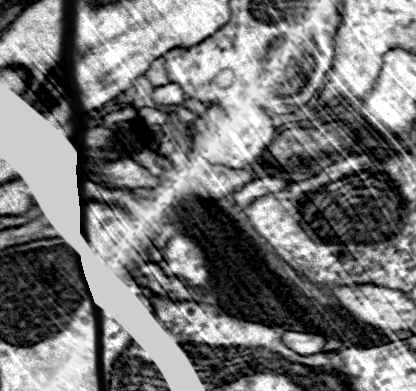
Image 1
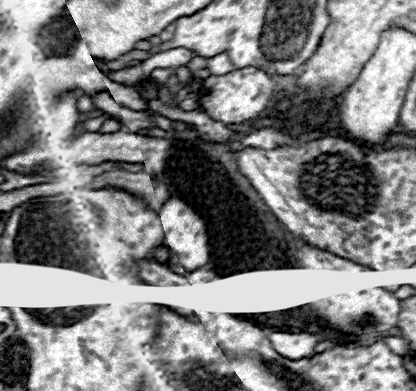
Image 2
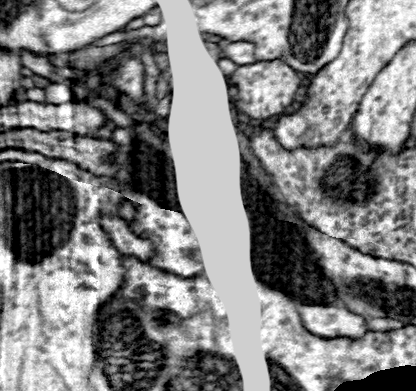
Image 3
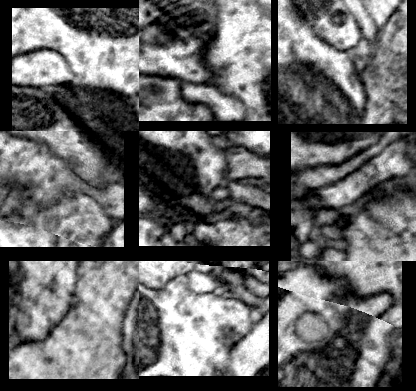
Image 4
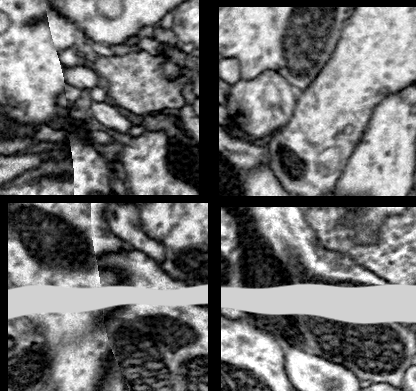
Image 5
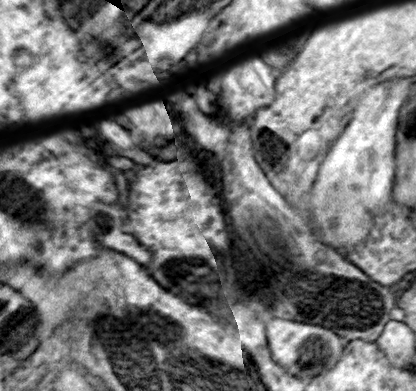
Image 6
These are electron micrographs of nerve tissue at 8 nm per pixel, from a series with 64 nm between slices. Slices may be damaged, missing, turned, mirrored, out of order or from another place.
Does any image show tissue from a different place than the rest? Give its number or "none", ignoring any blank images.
none

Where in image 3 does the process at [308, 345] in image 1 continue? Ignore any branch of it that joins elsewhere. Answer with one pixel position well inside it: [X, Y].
[328, 323]

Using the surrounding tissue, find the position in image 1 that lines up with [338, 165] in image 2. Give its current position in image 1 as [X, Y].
[354, 191]

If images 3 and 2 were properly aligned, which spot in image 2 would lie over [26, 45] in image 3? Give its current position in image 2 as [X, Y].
[86, 70]

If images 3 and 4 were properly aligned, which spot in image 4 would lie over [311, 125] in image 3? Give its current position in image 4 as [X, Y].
[72, 231]

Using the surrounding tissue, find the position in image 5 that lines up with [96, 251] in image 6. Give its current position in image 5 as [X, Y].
[103, 239]

